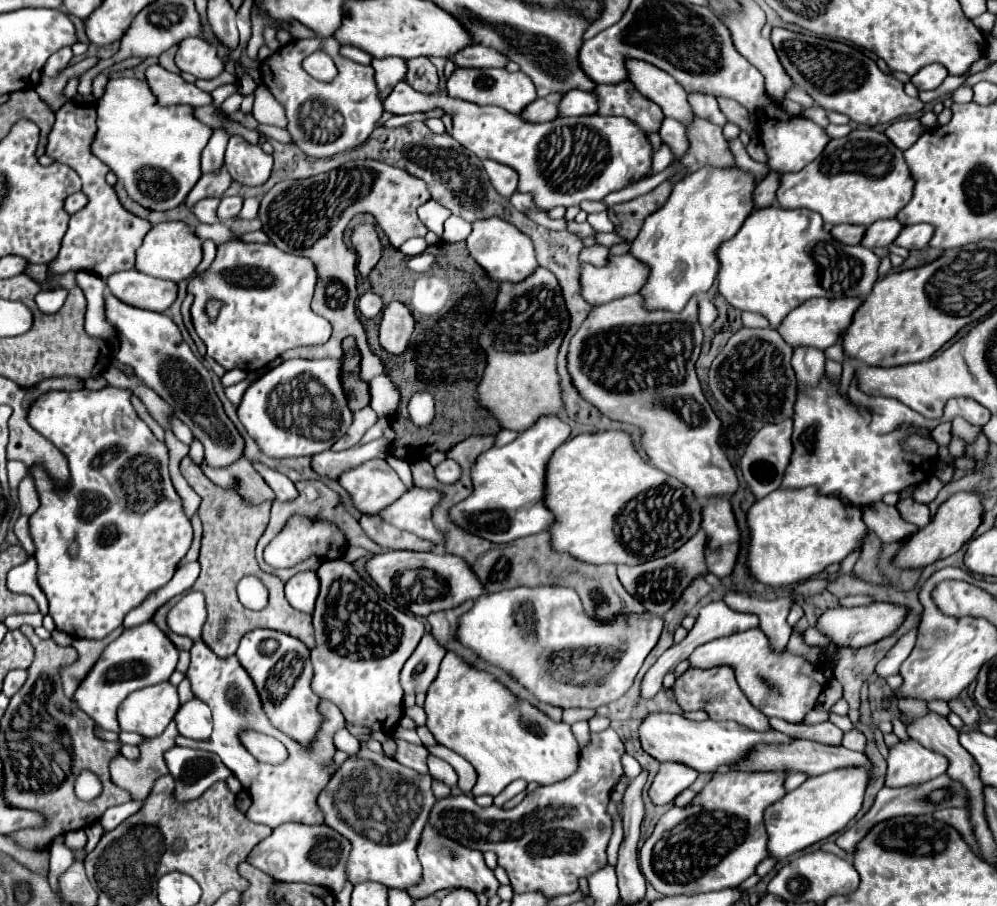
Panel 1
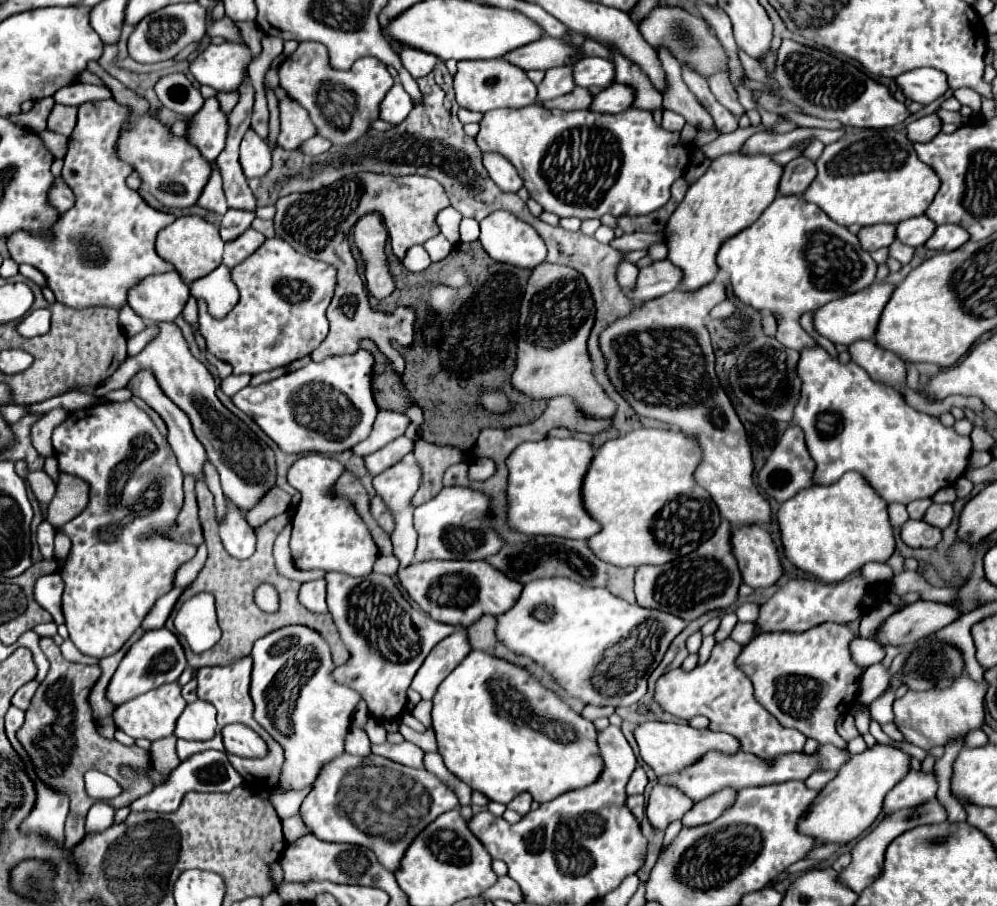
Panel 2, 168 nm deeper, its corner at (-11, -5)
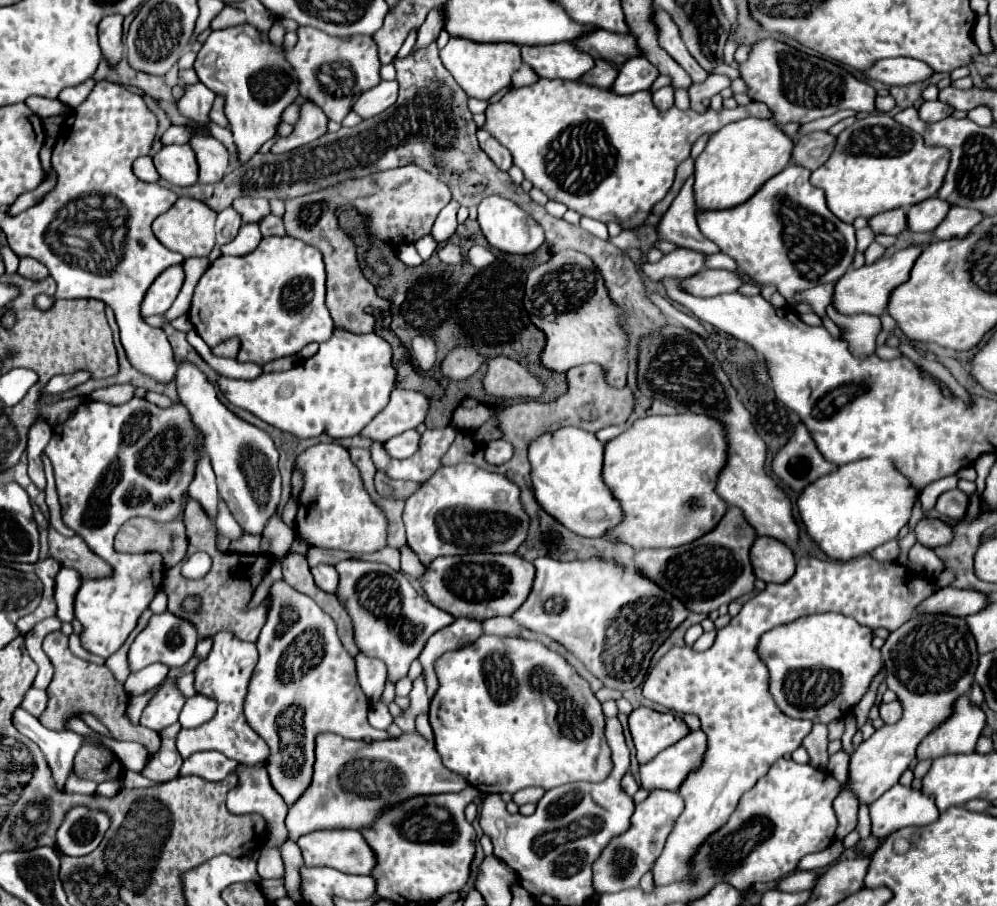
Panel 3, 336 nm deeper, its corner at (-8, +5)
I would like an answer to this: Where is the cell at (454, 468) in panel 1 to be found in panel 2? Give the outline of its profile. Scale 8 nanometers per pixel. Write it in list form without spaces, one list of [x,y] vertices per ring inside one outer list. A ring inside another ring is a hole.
[[[476,459],[468,467],[468,477],[472,481],[486,481],[494,473],[494,461],[492,459]]]

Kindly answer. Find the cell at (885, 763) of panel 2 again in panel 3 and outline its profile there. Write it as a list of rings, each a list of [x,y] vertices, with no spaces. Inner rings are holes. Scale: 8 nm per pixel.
[[[919,613],[919,615],[911,617],[907,623],[903,623],[899,629],[895,629],[887,637],[885,645],[881,647],[881,655],[883,655],[883,663],[885,663],[885,681],[887,681],[889,689],[897,693],[897,699],[901,701],[905,711],[903,711],[903,717],[895,725],[883,725],[881,729],[877,729],[851,755],[849,787],[857,793],[861,803],[875,801],[877,797],[881,797],[881,793],[885,793],[899,781],[903,771],[915,759],[917,745],[925,739],[925,735],[929,735],[933,729],[937,729],[937,725],[941,725],[943,721],[949,719],[957,697],[969,693],[973,679],[975,679],[977,661],[979,661],[977,645],[975,645],[973,635],[969,633],[965,619],[953,617],[953,615],[939,615],[939,613]]]

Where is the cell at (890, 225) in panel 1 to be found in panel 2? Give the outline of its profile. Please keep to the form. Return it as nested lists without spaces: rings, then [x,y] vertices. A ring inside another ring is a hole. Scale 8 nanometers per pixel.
[[[926,215],[912,217],[912,219],[906,219],[904,223],[896,225],[896,239],[904,245],[920,247],[928,241],[928,237],[934,233],[934,229],[936,229],[936,225]]]

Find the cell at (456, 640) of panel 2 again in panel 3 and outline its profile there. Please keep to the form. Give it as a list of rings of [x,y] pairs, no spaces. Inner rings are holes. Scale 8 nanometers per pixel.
[[[455,619],[453,625],[447,625],[445,629],[441,629],[441,633],[433,633],[433,637],[429,637],[429,641],[427,641],[427,645],[425,645],[425,649],[421,651],[421,657],[419,657],[419,661],[423,665],[425,679],[427,679],[429,699],[437,691],[437,675],[433,671],[435,659],[441,657],[445,651],[453,651],[453,649],[459,649],[459,647],[473,643],[481,635],[483,635],[481,621]]]

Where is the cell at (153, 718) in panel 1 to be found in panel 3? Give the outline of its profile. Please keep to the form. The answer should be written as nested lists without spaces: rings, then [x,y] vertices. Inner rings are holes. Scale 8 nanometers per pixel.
[[[167,677],[163,681],[163,687],[159,689],[159,693],[145,707],[139,723],[149,727],[149,729],[161,731],[177,721],[183,703],[185,703],[185,697],[175,687],[175,681]]]

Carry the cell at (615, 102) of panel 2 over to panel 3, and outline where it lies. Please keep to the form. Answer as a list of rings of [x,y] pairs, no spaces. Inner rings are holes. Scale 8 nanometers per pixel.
[[[633,57],[625,65],[621,65],[621,73],[613,85],[613,91],[619,95],[645,91],[651,89],[657,77],[657,67],[651,65],[651,61],[645,61],[645,57]]]

